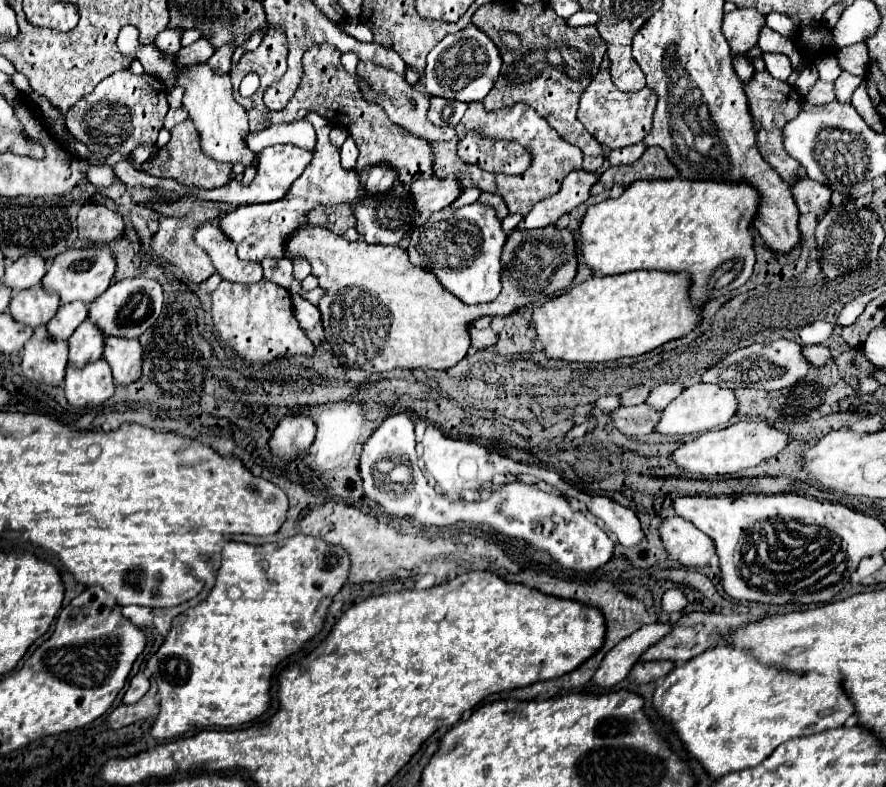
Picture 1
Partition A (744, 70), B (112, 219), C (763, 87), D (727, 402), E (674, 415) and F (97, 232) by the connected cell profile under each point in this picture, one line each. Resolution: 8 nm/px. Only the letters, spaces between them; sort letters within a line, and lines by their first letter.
A
B F
C
D E

